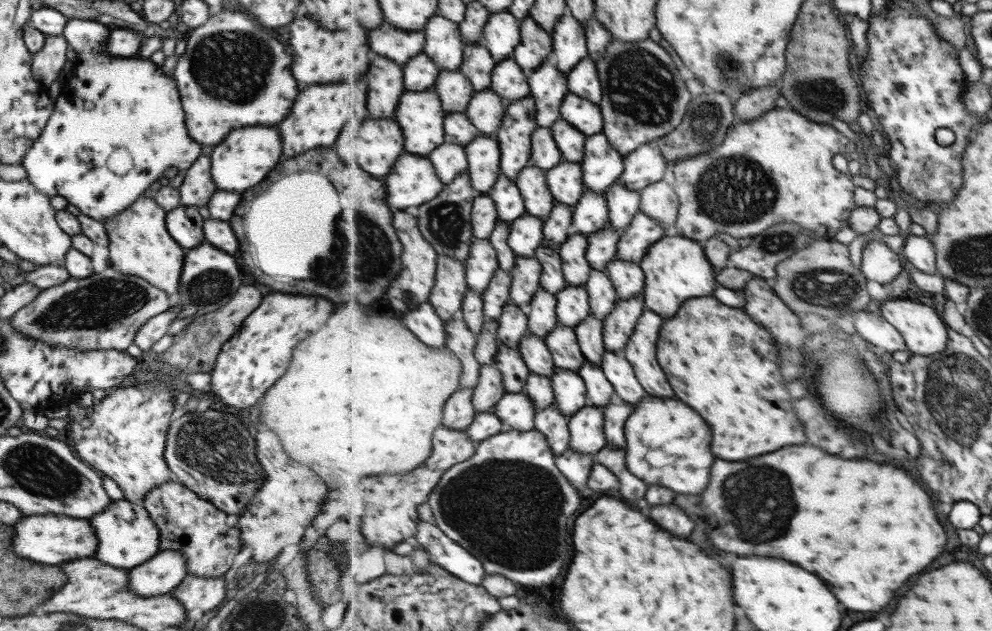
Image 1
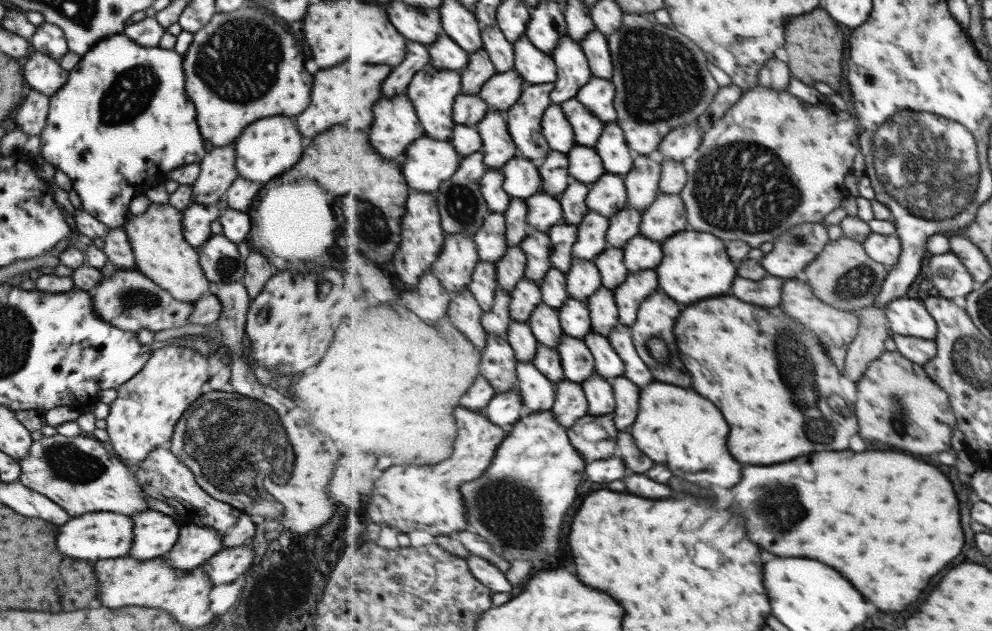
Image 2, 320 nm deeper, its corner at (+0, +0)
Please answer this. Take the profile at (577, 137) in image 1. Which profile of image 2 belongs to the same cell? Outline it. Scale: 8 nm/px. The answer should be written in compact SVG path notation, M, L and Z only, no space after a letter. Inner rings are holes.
M577 97L564 102L563 108L574 128L577 145L595 147L604 133L606 122L595 116Z

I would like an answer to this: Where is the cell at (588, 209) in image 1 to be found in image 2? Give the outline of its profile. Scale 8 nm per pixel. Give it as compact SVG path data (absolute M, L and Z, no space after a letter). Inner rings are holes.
M607 172L591 184L587 204L590 209L610 219L628 206L628 198L624 176Z

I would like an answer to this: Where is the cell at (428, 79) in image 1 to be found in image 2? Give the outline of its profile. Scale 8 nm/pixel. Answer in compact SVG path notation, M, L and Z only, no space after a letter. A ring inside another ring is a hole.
M445 31L432 44L430 51L431 65L441 70L463 70L470 63L471 54Z

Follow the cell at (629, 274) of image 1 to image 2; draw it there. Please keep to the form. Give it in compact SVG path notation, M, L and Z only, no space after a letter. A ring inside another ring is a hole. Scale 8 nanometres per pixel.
M637 235L624 248L624 263L631 273L656 269L664 258L662 241L654 241L643 235Z

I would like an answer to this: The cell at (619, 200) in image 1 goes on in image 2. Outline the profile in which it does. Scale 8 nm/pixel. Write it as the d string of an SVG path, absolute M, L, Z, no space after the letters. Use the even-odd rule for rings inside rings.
M635 154L634 167L624 178L629 193L628 206L646 211L660 195L662 163L657 156Z

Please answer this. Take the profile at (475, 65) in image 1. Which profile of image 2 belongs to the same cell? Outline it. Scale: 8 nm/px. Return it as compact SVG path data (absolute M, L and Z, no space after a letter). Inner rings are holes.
M496 26L482 29L484 50L488 52L491 60L498 68L498 73L504 73L515 69L516 50L514 42L511 42L503 30Z

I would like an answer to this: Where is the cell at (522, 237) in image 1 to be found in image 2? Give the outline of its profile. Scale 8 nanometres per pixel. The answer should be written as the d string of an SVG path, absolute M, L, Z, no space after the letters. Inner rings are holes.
M540 190L526 200L528 221L531 229L550 234L550 230L564 220L560 199Z

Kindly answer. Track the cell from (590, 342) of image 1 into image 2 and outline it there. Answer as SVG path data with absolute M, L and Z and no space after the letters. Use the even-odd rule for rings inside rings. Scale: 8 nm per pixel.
M603 286L587 301L590 306L593 331L609 337L611 331L620 323L615 291Z

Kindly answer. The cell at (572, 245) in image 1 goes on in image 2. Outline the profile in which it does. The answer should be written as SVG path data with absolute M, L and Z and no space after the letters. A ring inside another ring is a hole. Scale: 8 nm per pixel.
M590 209L583 222L578 224L579 236L573 247L574 258L595 260L610 246L607 240L609 228L610 219L599 214L596 210Z

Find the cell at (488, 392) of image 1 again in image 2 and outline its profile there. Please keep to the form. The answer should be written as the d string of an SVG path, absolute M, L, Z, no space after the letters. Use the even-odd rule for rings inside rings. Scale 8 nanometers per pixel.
M490 334L486 349L482 351L482 373L497 393L518 388L518 363L511 343L502 336Z

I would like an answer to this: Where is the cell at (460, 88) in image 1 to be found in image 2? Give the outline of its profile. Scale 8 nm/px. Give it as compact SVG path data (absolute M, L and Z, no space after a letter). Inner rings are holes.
M484 48L470 55L470 63L462 71L462 94L481 93L483 85L497 74L497 67Z

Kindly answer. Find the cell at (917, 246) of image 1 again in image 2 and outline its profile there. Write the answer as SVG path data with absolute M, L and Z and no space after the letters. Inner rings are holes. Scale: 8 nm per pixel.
M932 254L929 267L933 286L945 298L962 301L975 290L975 277L958 254Z

